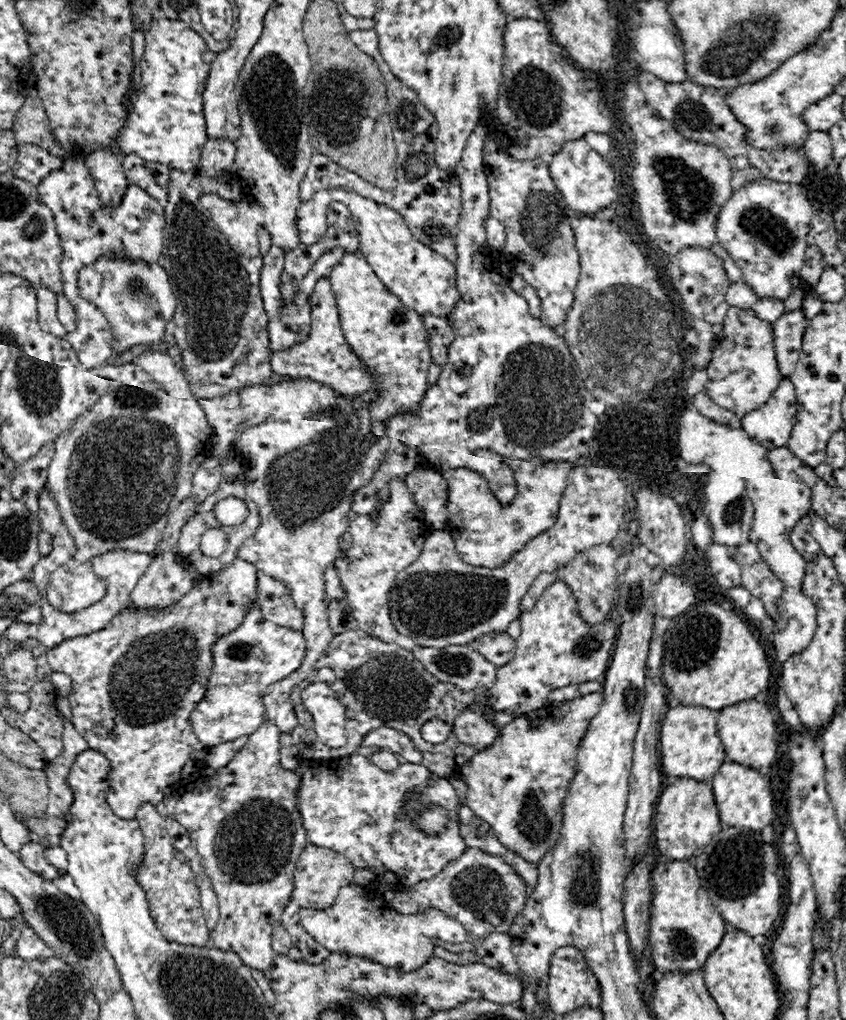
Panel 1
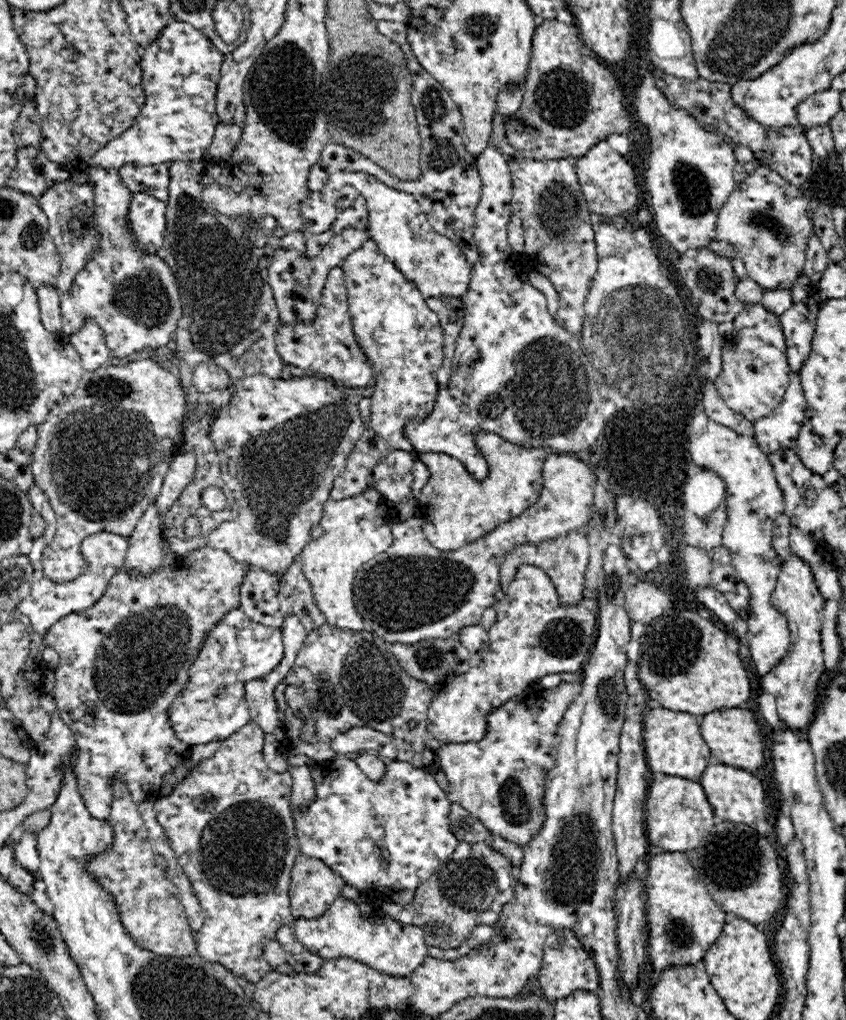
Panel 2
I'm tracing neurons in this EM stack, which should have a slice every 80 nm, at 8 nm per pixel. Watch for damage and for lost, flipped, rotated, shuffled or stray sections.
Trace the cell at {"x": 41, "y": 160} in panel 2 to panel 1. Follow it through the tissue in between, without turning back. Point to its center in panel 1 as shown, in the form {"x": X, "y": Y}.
{"x": 33, "y": 163}

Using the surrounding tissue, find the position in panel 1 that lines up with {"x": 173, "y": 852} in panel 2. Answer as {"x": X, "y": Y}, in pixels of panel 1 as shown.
{"x": 193, "y": 845}

